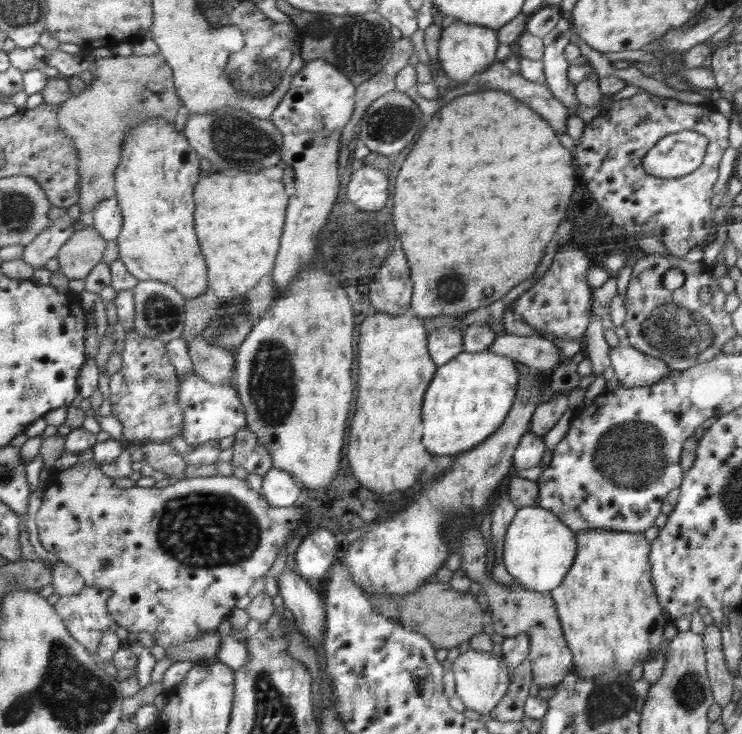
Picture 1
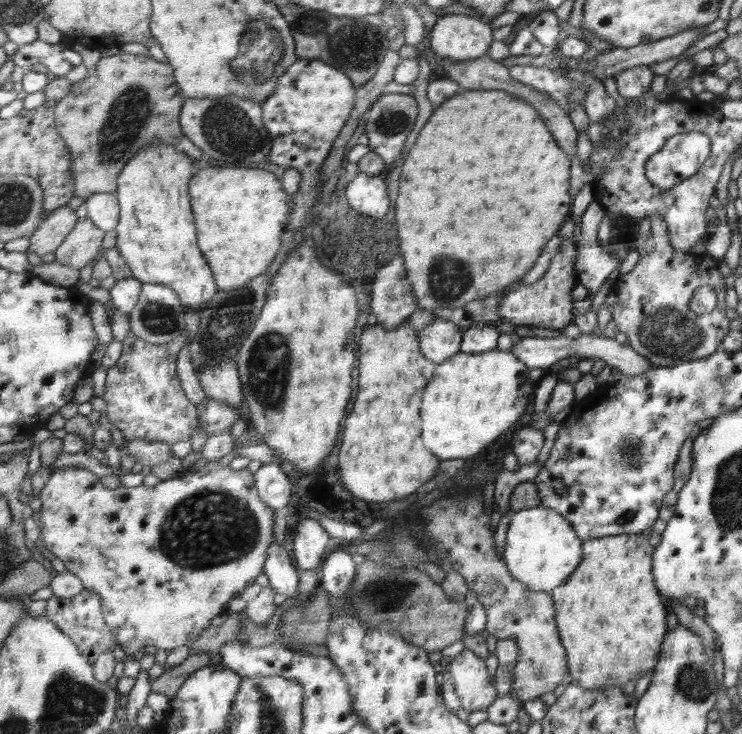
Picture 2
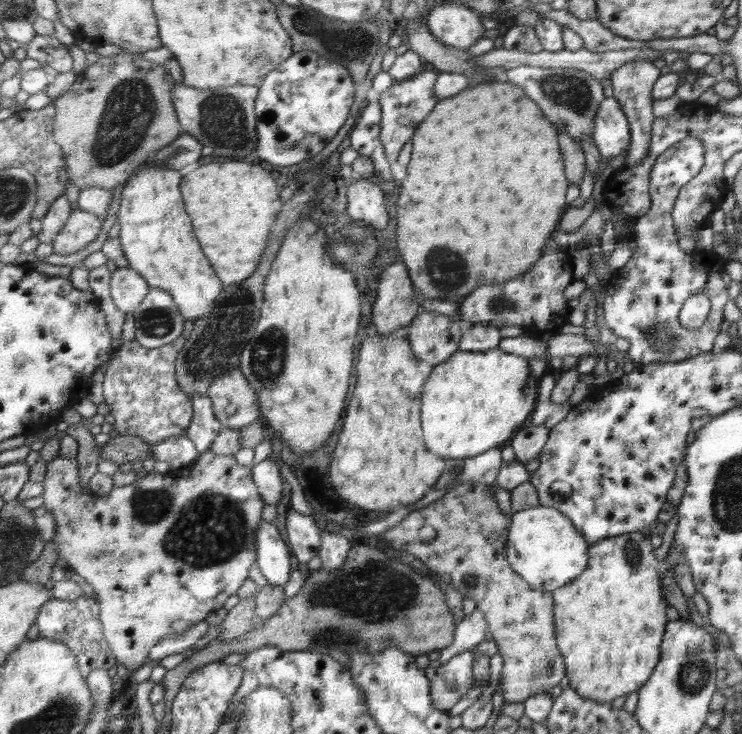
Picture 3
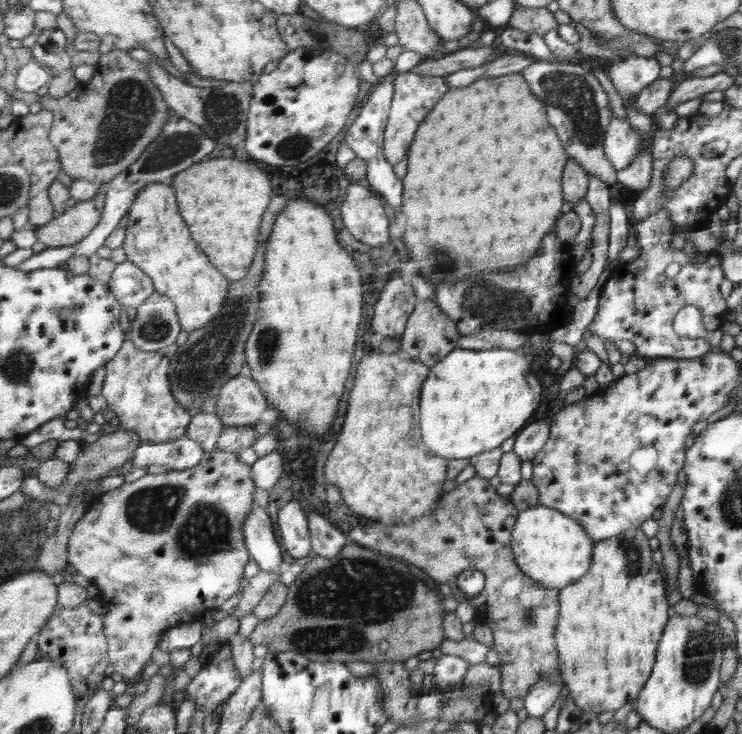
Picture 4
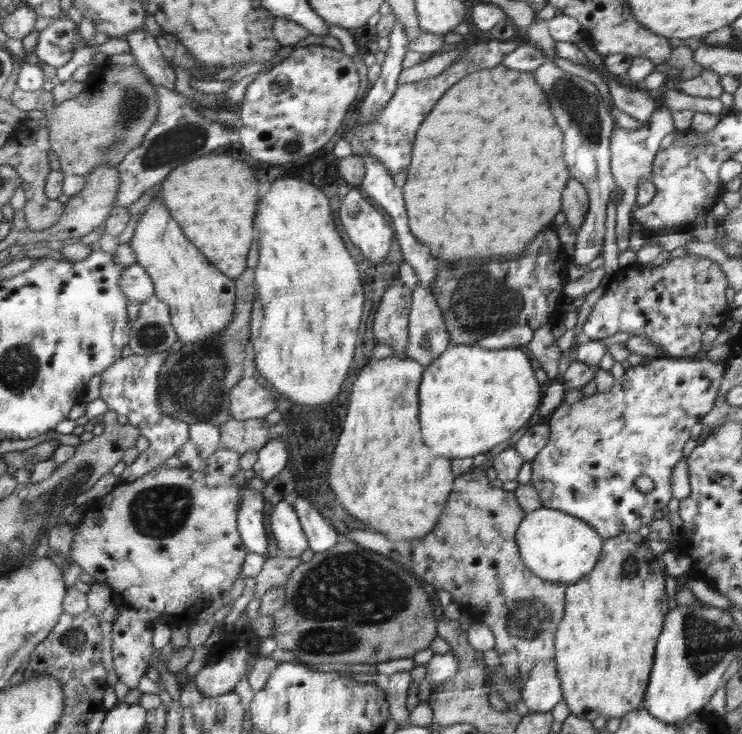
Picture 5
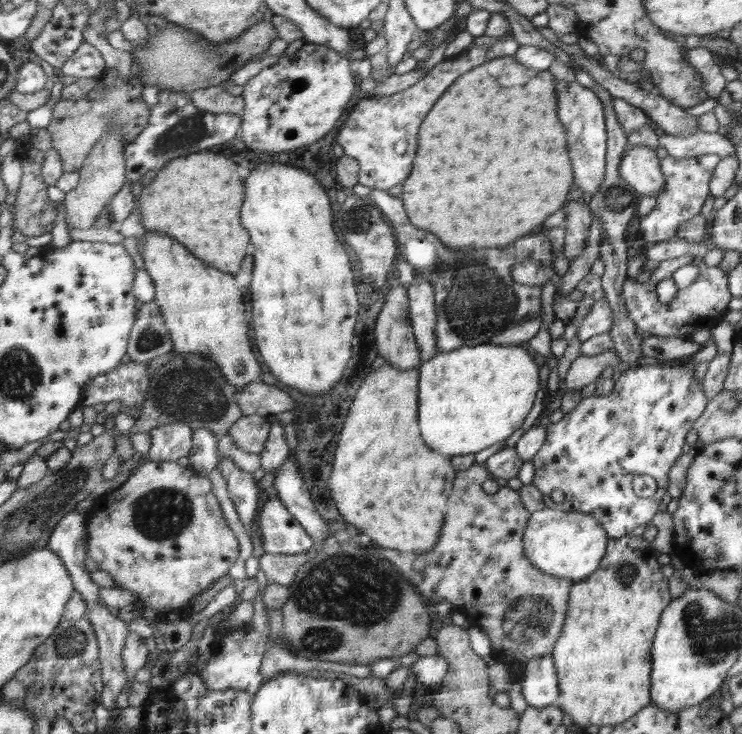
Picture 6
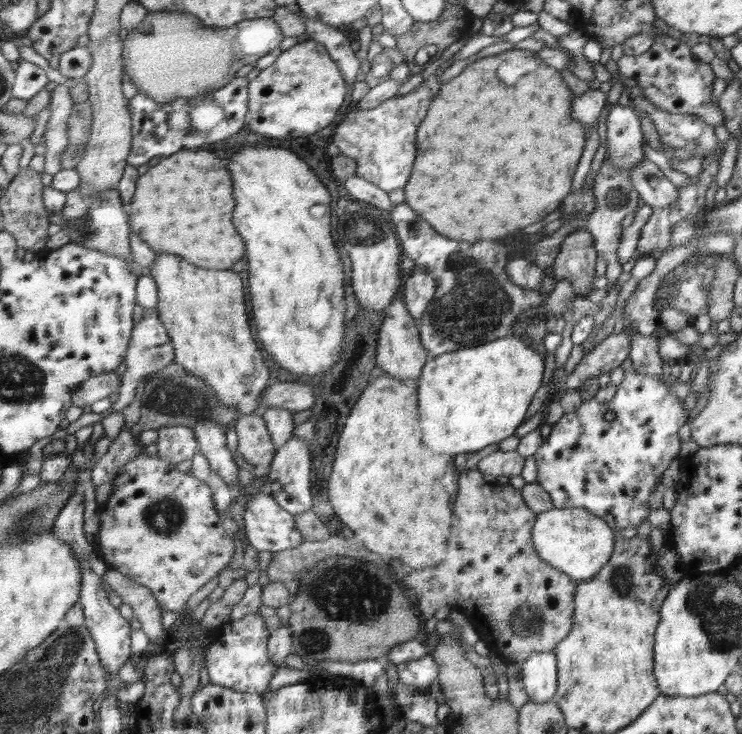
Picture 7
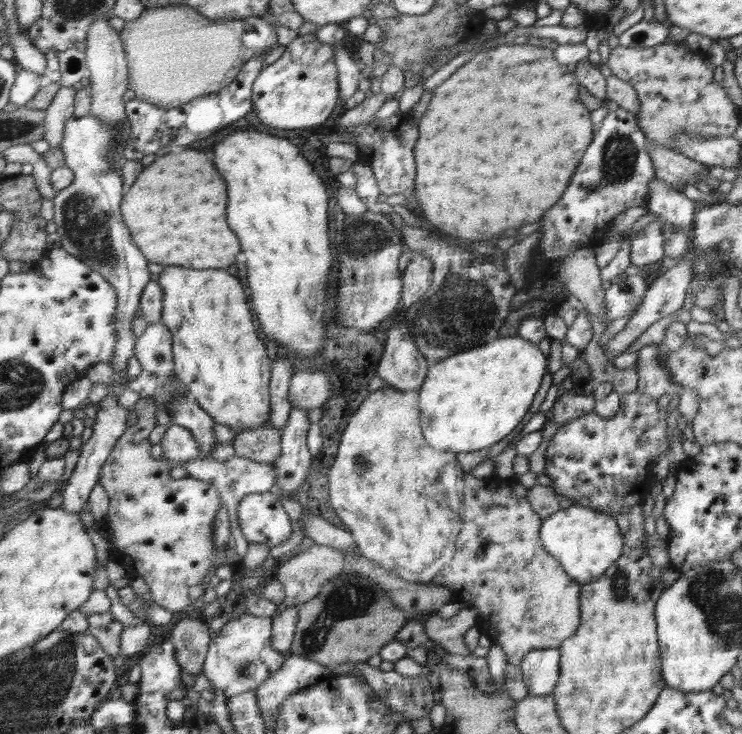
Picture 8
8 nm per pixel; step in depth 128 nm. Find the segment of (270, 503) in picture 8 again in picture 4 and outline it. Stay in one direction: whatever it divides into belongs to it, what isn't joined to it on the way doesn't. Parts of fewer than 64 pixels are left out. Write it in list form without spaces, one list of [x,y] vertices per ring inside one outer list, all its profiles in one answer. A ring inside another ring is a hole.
[[[290,502],[278,511],[278,528],[288,555],[304,560],[304,556],[312,552],[309,518],[306,518],[299,504]]]

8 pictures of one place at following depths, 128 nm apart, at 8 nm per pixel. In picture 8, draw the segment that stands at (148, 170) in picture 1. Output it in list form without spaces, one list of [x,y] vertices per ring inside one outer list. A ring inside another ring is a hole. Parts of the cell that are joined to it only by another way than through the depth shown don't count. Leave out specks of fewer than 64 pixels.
[[[164,266],[156,281],[164,291],[161,323],[173,338],[172,374],[188,387],[200,408],[217,423],[231,427],[235,436],[244,429],[267,426],[272,414],[272,396],[268,396],[268,380],[272,380],[270,360],[262,340],[256,334],[242,284],[228,276],[224,269],[194,270],[184,266]]]

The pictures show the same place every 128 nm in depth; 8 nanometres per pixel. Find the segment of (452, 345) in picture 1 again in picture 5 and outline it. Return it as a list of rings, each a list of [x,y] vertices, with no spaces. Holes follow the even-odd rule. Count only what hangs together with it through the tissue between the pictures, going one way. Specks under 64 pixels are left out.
[[[422,286],[413,289],[409,345],[404,356],[426,367],[445,353],[451,341],[452,336],[436,296]]]

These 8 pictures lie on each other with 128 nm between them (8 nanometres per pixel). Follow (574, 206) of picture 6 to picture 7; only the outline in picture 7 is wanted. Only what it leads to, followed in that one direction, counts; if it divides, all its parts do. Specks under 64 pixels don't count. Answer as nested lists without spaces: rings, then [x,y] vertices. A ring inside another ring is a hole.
[[[584,229],[570,233],[553,262],[554,279],[570,280],[575,296],[587,297],[593,290],[597,259],[594,242],[595,238]]]

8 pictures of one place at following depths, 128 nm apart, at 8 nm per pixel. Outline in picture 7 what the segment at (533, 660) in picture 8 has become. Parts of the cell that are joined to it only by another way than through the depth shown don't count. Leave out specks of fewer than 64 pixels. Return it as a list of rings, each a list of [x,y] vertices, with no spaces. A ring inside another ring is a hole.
[[[553,651],[534,653],[521,664],[524,693],[531,702],[553,700],[557,690],[557,662]]]

